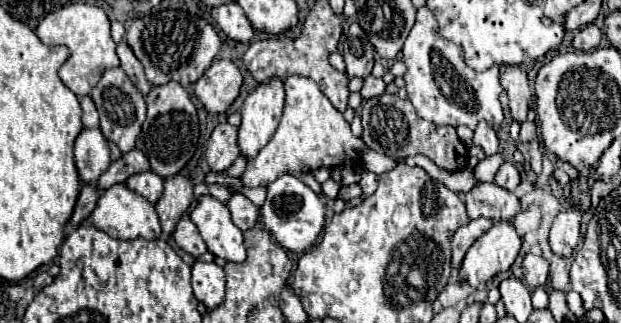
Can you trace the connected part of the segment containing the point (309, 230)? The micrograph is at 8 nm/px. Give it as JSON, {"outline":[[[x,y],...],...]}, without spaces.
{"outline":[[[282,175],[274,183],[268,185],[266,203],[262,205],[260,213],[262,213],[266,229],[274,235],[274,239],[284,249],[294,251],[294,253],[304,253],[306,249],[310,249],[316,243],[318,235],[322,233],[326,203],[298,177]]]}

